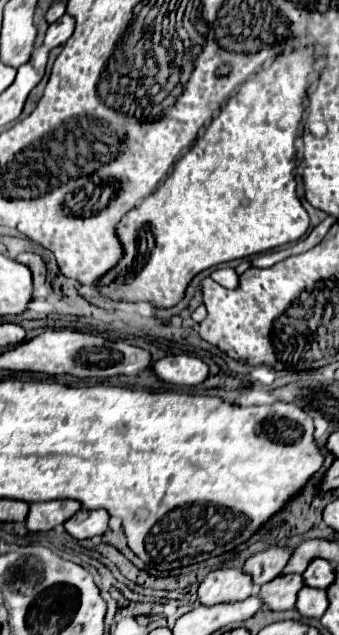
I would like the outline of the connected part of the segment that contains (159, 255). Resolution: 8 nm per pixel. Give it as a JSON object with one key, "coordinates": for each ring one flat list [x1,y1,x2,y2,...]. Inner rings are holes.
{"coordinates":[[302,46,294,48,288,56,274,58,270,66,240,86,194,146,174,164,164,184,118,222,116,232,124,246,124,258,98,280,96,288,102,298,112,302,150,302,158,308,170,308,184,298,188,282,198,272,296,242,306,234,310,218,300,198,296,198,294,142,304,114,308,74,312,68,314,52]]}

